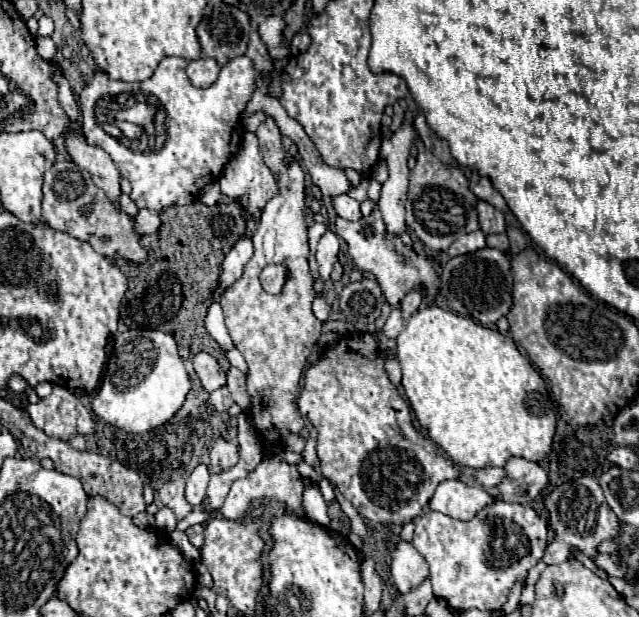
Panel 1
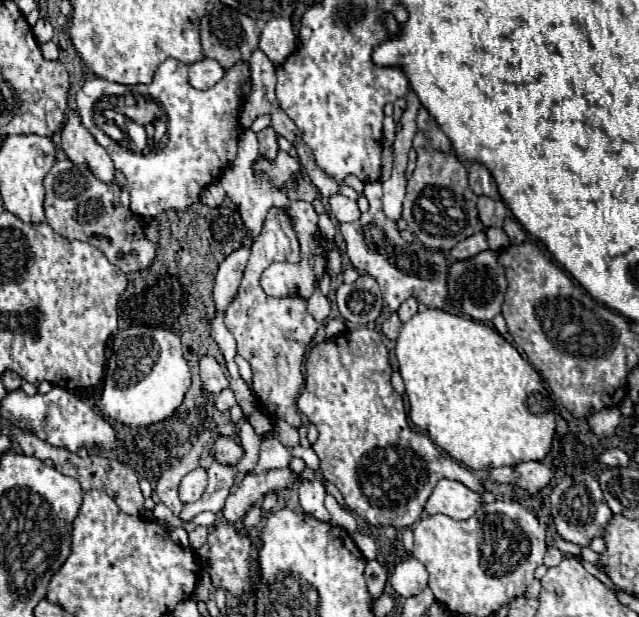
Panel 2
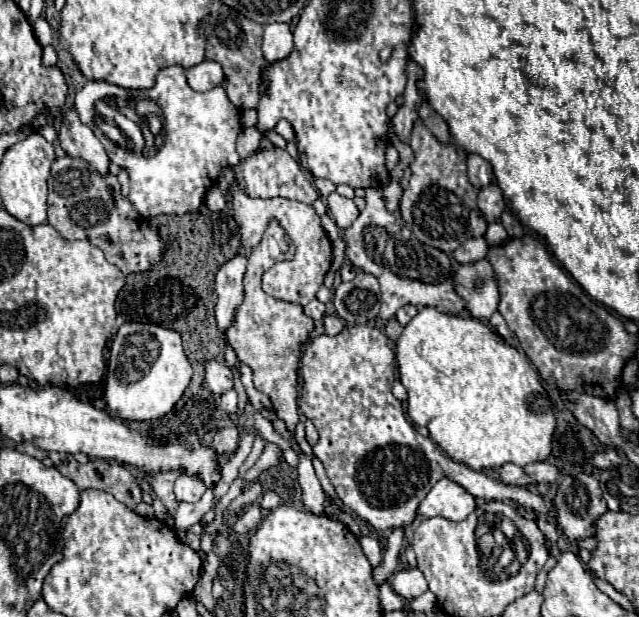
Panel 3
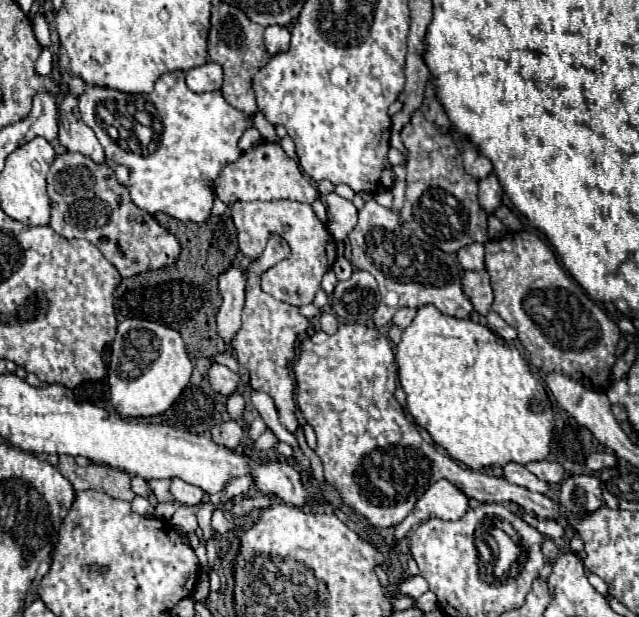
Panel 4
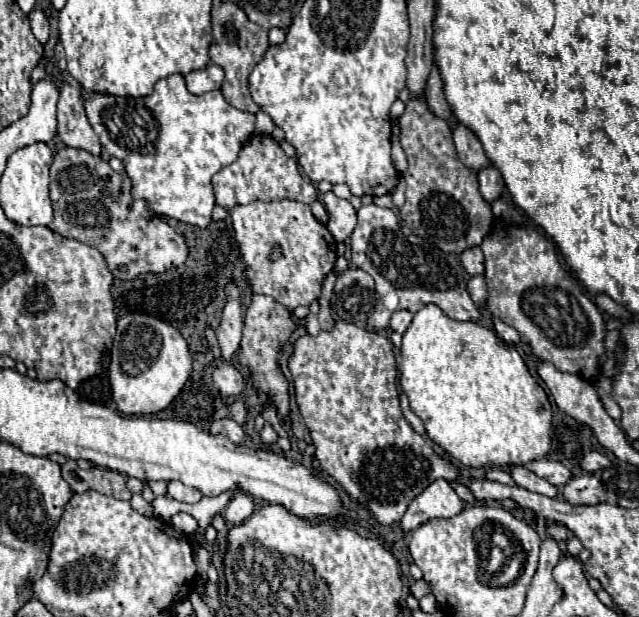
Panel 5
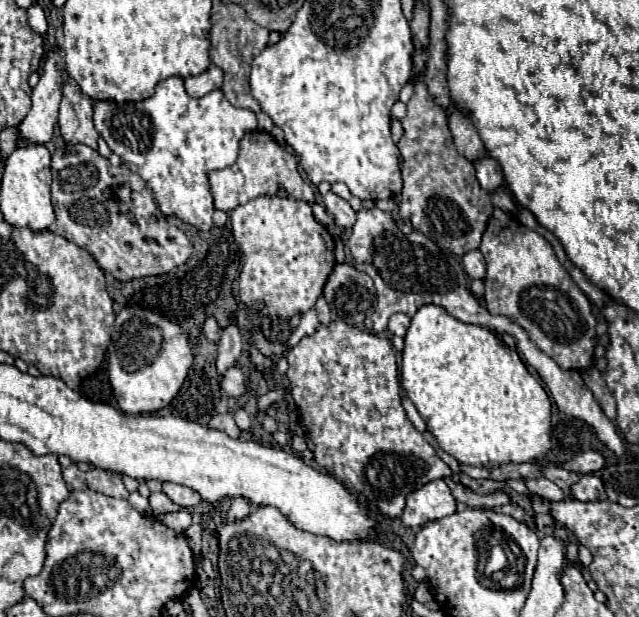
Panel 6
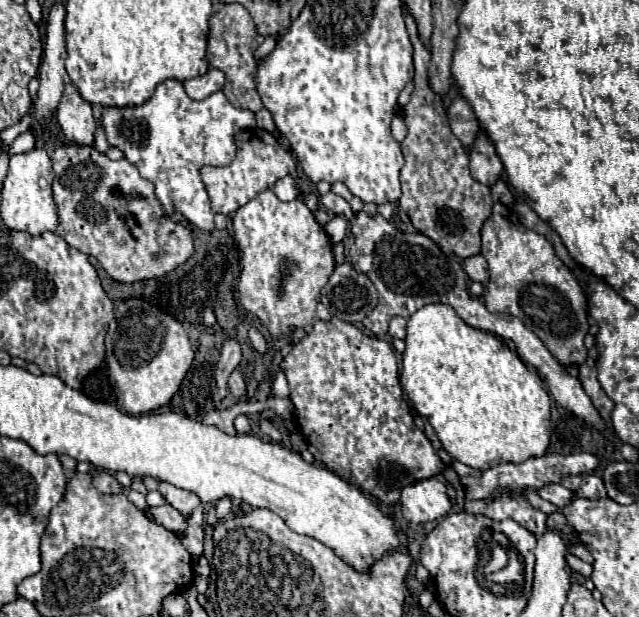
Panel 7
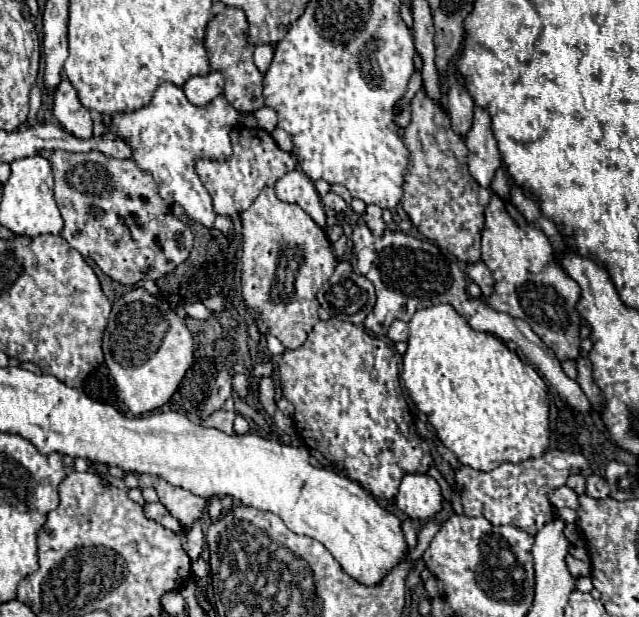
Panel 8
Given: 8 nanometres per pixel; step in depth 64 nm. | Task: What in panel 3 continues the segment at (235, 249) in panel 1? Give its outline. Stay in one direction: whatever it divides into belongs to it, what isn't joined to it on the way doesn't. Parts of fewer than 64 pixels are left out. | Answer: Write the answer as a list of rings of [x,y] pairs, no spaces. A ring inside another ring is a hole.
[[[236,254],[216,274],[216,320],[220,330],[226,330],[230,326],[234,308],[238,308],[238,304],[242,302],[242,278],[246,272],[246,260],[248,258],[244,254]]]

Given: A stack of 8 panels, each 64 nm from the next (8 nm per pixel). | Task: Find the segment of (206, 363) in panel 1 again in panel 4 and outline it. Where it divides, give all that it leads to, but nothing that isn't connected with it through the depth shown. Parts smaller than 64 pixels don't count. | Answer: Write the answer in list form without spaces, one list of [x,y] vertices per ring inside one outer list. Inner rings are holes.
[[[214,362],[208,370],[208,382],[214,392],[218,392],[222,396],[230,396],[232,392],[236,392],[240,376],[236,372],[232,372],[230,368]]]

